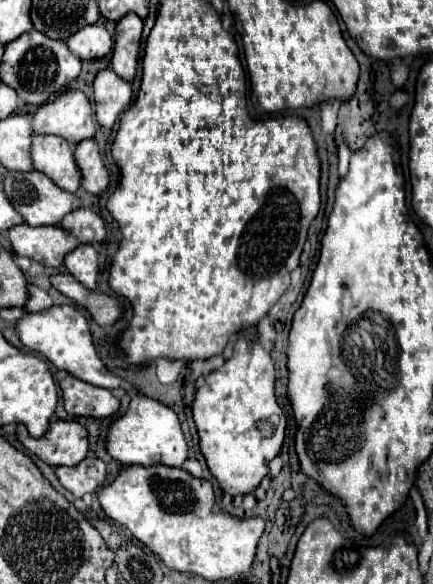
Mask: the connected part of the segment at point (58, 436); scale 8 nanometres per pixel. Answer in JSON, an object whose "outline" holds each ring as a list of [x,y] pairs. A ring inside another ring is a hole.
{"outline":[[[54,419],[48,433],[40,439],[30,437],[28,429],[24,425],[18,425],[18,439],[26,449],[30,449],[34,455],[38,455],[44,463],[52,467],[78,465],[86,459],[90,451],[88,431],[78,421]]]}

